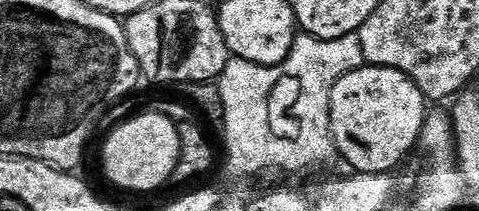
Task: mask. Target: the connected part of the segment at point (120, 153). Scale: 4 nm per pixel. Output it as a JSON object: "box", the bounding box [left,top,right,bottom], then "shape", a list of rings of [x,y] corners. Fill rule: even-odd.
{"box":[102,113,180,191],"shape":[[[151,113],[151,115],[138,115],[127,123],[122,123],[106,139],[106,148],[102,151],[102,167],[106,175],[118,187],[126,191],[154,191],[167,182],[173,180],[174,170],[178,164],[180,153],[180,137],[178,136],[178,123],[169,115]]]}

